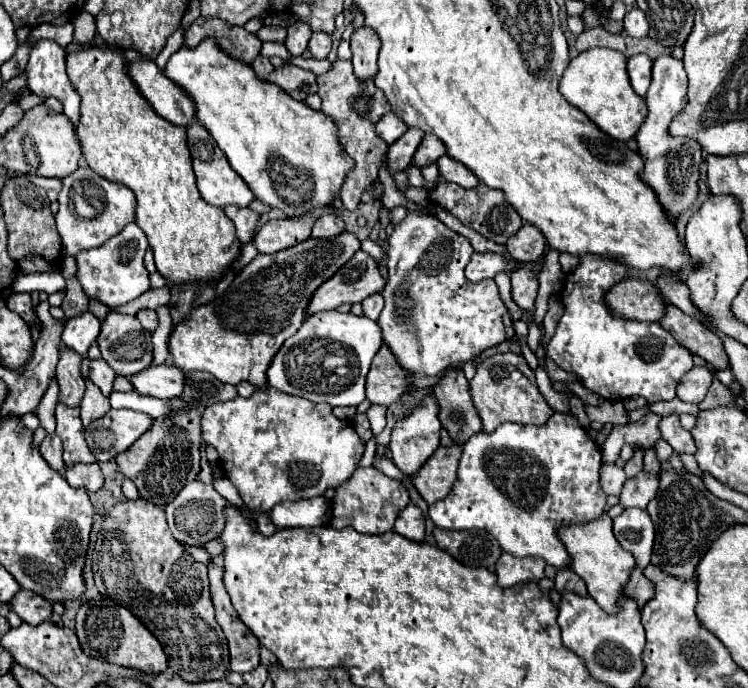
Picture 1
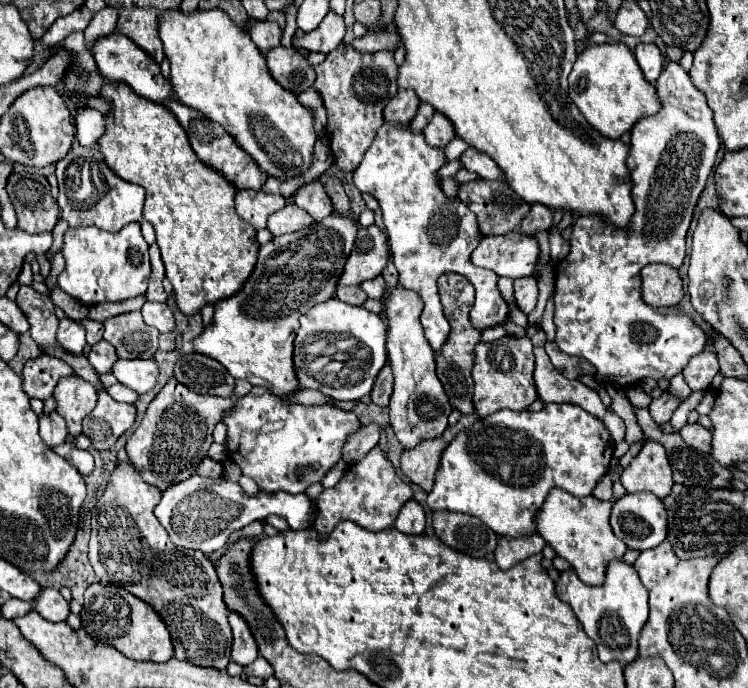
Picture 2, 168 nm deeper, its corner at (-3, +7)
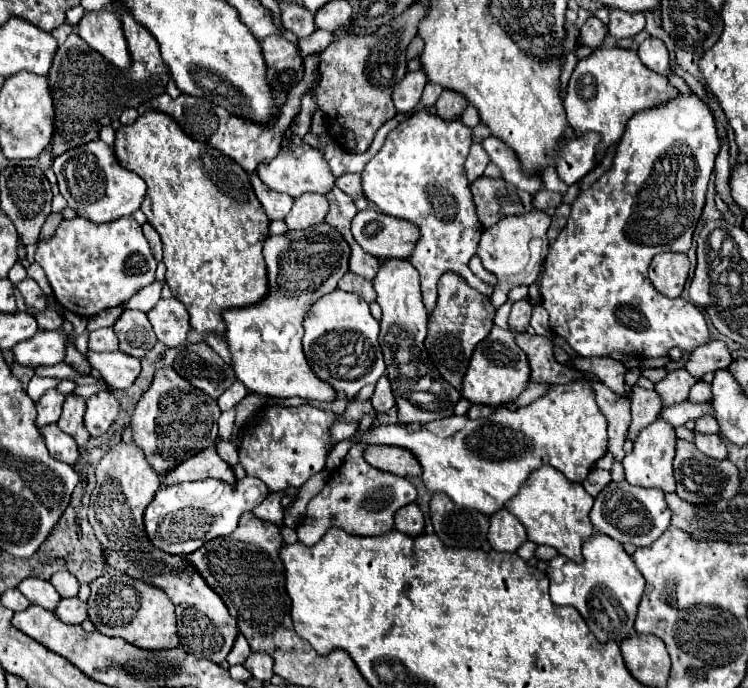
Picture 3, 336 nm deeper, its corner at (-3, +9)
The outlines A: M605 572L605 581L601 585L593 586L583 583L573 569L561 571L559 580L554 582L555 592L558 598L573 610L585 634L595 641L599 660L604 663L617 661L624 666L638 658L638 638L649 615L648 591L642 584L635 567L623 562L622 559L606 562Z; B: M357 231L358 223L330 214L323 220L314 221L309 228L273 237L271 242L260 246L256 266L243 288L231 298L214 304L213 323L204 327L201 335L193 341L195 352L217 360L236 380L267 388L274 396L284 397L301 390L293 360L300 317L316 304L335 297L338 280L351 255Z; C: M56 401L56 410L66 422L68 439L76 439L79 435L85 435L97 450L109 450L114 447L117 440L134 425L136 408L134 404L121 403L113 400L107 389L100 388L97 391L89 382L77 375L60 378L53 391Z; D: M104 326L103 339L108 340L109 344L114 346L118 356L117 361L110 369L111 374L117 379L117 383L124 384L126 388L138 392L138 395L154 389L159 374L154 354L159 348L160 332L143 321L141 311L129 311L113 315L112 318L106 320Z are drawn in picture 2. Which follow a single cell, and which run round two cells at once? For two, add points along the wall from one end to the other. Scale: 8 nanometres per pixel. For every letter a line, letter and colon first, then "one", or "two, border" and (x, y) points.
A: one
B: one
C: two, border (98, 391), (96, 393), (96, 403), (81, 422), (82, 434)
D: two, border (118, 358), (141, 357), (153, 359)

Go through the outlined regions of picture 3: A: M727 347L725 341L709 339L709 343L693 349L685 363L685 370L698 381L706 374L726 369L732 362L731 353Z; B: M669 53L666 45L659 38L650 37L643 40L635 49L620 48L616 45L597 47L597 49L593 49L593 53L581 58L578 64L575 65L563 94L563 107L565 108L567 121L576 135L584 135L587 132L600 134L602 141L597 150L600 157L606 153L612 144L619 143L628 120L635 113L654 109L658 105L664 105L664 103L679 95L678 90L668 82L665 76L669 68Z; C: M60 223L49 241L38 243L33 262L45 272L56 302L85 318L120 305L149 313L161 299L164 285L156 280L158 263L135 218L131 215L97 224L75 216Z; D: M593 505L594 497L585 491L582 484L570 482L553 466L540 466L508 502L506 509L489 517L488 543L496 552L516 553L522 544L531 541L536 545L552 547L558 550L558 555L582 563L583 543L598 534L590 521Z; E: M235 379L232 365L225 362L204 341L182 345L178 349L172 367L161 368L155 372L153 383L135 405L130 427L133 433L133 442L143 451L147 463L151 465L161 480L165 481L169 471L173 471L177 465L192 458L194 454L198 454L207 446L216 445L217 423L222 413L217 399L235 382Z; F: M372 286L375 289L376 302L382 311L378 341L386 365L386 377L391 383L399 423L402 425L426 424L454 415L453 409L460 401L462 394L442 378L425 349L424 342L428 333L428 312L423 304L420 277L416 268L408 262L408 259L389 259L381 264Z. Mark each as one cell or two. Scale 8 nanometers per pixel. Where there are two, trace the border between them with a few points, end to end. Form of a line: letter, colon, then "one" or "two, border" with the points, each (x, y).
A: one
B: two, border (635, 49), (638, 58), (649, 69), (664, 75)
C: two, border (155, 278), (151, 283), (135, 292), (123, 304)
D: two, border (506, 509), (524, 527), (529, 540)
E: two, border (172, 366), (194, 387), (216, 399)
F: one

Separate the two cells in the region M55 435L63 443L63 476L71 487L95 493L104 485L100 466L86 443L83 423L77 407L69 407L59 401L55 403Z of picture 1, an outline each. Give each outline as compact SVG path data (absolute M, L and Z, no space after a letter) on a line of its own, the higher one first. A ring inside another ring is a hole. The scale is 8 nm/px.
M59 401L55 403L55 435L63 443L63 461L65 468L77 466L79 463L96 462L94 455L86 443L83 423L77 407L69 407Z
M98 462L79 463L77 466L64 468L62 474L71 487L82 488L89 494L100 490L105 481Z

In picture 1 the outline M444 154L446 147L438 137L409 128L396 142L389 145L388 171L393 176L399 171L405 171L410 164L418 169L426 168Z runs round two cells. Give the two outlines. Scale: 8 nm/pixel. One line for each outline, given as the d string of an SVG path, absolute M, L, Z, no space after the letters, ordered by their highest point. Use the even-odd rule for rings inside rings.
M409 128L396 142L389 145L388 171L391 176L399 171L405 171L412 164L413 155L422 139L422 131Z
M423 134L422 142L416 149L412 164L418 169L426 168L437 162L438 158L446 154L446 147L442 140L431 134Z

